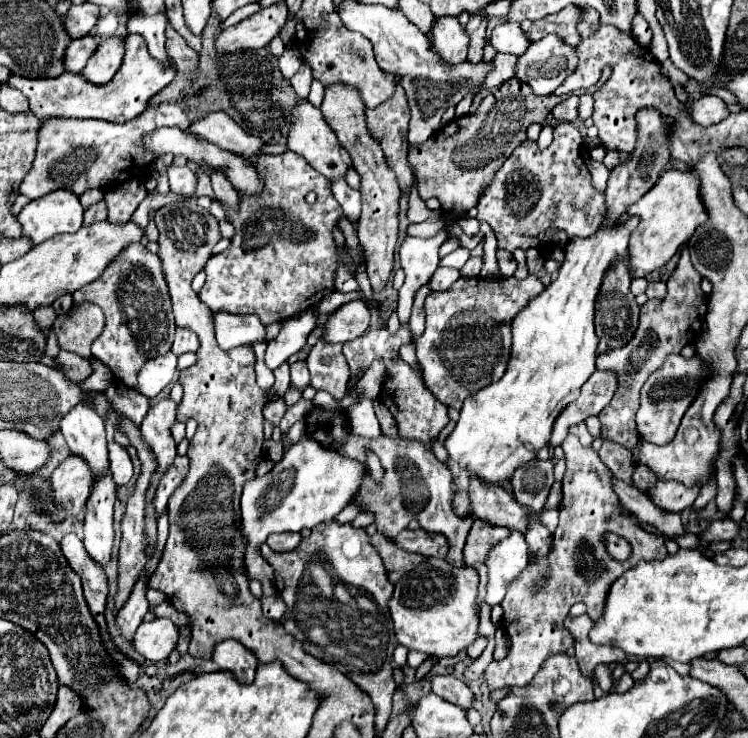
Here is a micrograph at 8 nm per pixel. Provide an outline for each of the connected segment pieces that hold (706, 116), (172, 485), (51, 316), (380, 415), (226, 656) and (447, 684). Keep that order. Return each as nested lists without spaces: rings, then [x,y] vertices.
[[[713,95],[699,97],[691,105],[691,121],[697,125],[709,127],[713,123],[723,121],[727,115],[729,115],[729,111],[727,111],[725,101],[721,101],[719,97],[713,97]]]
[[[177,455],[175,461],[173,461],[173,465],[161,477],[161,481],[157,485],[157,491],[155,491],[155,497],[153,497],[153,507],[155,507],[155,517],[157,519],[165,513],[169,495],[181,485],[181,481],[187,475],[187,471],[189,471],[189,459]]]
[[[39,307],[39,309],[33,313],[33,317],[35,317],[35,321],[39,321],[37,325],[41,325],[43,329],[53,327],[53,323],[55,323],[55,319],[57,319],[53,307]]]
[[[379,399],[375,400],[374,409],[382,432],[388,436],[398,436],[398,428],[394,417]]]
[[[227,639],[215,645],[213,651],[213,661],[223,669],[235,675],[241,683],[251,683],[255,679],[255,669],[259,665],[255,653],[251,653],[245,645],[239,641]]]
[[[433,675],[431,677],[431,689],[443,697],[445,701],[459,705],[461,709],[469,709],[473,703],[473,693],[467,687],[467,683],[463,683],[461,679],[453,677],[453,675]]]

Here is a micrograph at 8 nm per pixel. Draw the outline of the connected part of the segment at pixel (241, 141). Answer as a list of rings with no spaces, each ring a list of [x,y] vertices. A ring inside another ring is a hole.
[[[217,111],[217,113],[209,113],[203,119],[195,121],[191,125],[193,133],[199,133],[203,139],[211,141],[213,145],[217,145],[219,149],[227,149],[227,151],[237,151],[243,153],[245,157],[253,157],[253,155],[261,155],[261,145],[263,141],[257,137],[247,135],[227,113]]]

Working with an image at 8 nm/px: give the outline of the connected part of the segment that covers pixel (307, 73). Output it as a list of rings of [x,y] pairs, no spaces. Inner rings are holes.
[[[303,63],[301,69],[291,77],[291,87],[295,89],[295,93],[297,93],[299,97],[307,99],[307,95],[309,95],[309,87],[311,87],[311,81],[313,81],[313,77],[311,77],[311,69],[309,69],[307,63]]]

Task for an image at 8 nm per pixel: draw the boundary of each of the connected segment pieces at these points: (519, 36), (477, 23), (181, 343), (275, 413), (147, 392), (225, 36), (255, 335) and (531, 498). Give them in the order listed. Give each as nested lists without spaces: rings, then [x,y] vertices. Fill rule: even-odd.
[[[519,23],[497,25],[491,31],[489,43],[497,53],[511,53],[511,55],[521,55],[531,45],[531,41],[523,35],[523,29]]]
[[[481,15],[469,17],[469,23],[467,23],[467,35],[469,35],[467,61],[471,61],[471,63],[479,63],[483,59],[485,27],[487,27],[487,17],[481,17]]]
[[[177,329],[171,351],[175,355],[181,355],[181,353],[197,353],[197,349],[199,349],[197,335],[191,333],[191,329]]]
[[[275,399],[275,401],[269,401],[269,403],[263,407],[263,417],[265,417],[269,423],[279,425],[281,417],[285,415],[285,411],[287,411],[285,401],[283,401],[283,399]]]
[[[173,353],[157,355],[151,361],[145,361],[145,365],[137,373],[137,391],[149,399],[153,399],[157,393],[161,393],[175,375],[177,357]]]
[[[285,1],[269,5],[251,17],[243,19],[235,27],[223,29],[215,39],[215,49],[219,53],[235,53],[239,49],[261,49],[265,47],[285,25],[287,5]]]
[[[217,311],[213,313],[213,325],[221,349],[249,345],[253,341],[265,339],[265,327],[255,315],[231,315]]]
[[[533,459],[515,471],[515,477],[511,481],[513,495],[519,505],[535,509],[535,513],[539,513],[547,501],[553,481],[553,463],[549,459]]]

